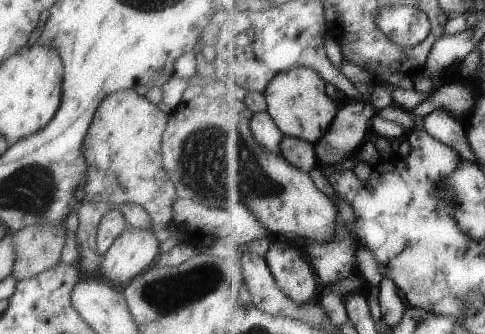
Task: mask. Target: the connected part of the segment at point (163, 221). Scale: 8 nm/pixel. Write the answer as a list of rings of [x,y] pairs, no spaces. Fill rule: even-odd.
[[[135,90],[116,91],[108,94],[100,102],[93,115],[92,125],[84,137],[84,159],[88,163],[86,177],[76,189],[78,201],[108,201],[108,203],[130,203],[146,209],[154,226],[167,228],[173,226],[174,204],[179,199],[172,179],[162,167],[162,136],[168,123],[169,114],[162,112],[156,104],[152,104],[146,96],[139,95]]]

